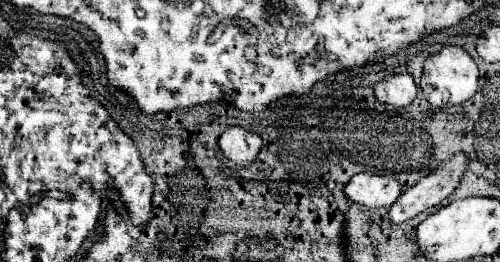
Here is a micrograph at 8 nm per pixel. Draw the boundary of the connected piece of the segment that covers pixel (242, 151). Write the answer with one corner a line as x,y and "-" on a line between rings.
227,127
219,137
221,153
239,167
249,167
257,159
261,145
263,141
257,133
249,133
241,127

